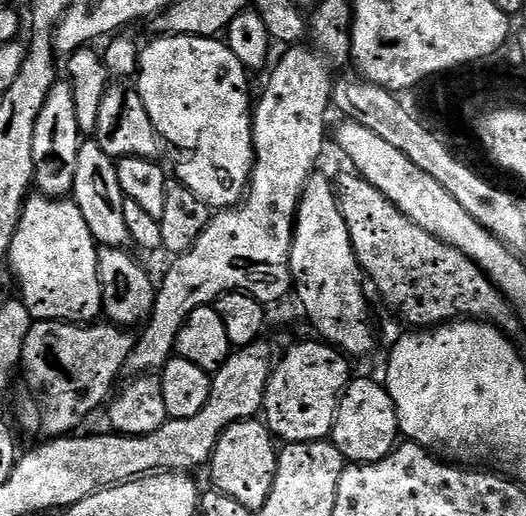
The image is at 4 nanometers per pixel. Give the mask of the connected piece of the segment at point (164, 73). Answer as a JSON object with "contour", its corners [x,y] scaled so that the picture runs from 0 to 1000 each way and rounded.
{"contour":[[[333,68],[298,70],[298,79],[289,79],[281,89],[266,95],[266,124],[262,140],[255,151],[259,172],[270,184],[270,200],[278,200],[278,215],[285,223],[285,238],[293,238],[297,260],[304,264],[314,283],[329,281],[350,306],[342,312],[342,335],[338,349],[350,357],[376,386],[384,386],[405,407],[439,405],[456,395],[471,362],[471,349],[479,343],[479,314],[483,298],[479,293],[479,221],[483,217],[481,198],[471,198],[471,149],[473,136],[466,134],[460,122],[452,122],[452,112],[445,109],[445,99],[411,72],[337,72]]]}

